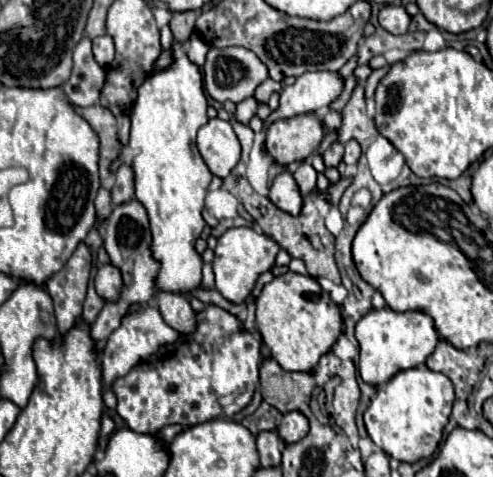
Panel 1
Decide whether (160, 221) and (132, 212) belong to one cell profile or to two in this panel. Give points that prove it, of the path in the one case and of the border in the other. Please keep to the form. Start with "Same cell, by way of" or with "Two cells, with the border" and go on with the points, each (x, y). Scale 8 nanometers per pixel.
Two cells, with the border (134, 198), (137, 198), (138, 202), (141, 202), (142, 206), (147, 210), (152, 233), (151, 249), (153, 250), (153, 257), (160, 263), (157, 276)

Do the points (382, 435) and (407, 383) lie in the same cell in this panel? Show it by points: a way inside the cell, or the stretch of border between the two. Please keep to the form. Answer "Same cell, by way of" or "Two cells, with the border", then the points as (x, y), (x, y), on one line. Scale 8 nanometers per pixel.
Same cell, by way of (395, 409)

